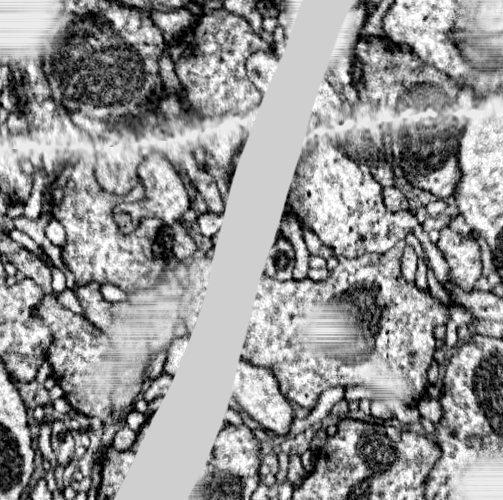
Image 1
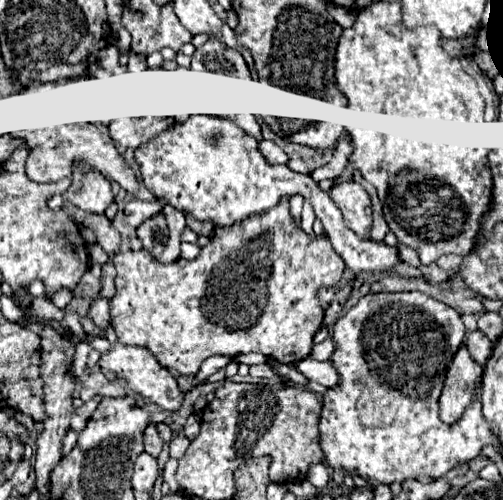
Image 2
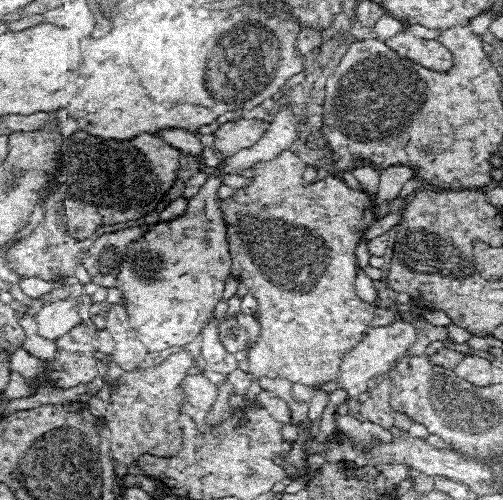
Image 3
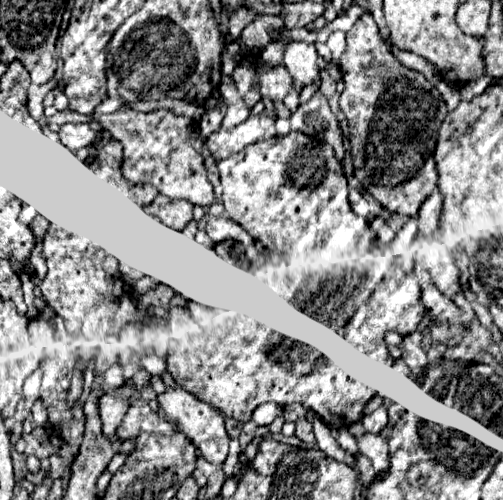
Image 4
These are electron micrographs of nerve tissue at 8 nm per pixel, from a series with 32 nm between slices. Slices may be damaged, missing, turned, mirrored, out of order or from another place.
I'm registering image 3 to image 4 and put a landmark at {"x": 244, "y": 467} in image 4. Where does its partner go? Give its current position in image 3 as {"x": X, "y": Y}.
{"x": 419, "y": 303}

